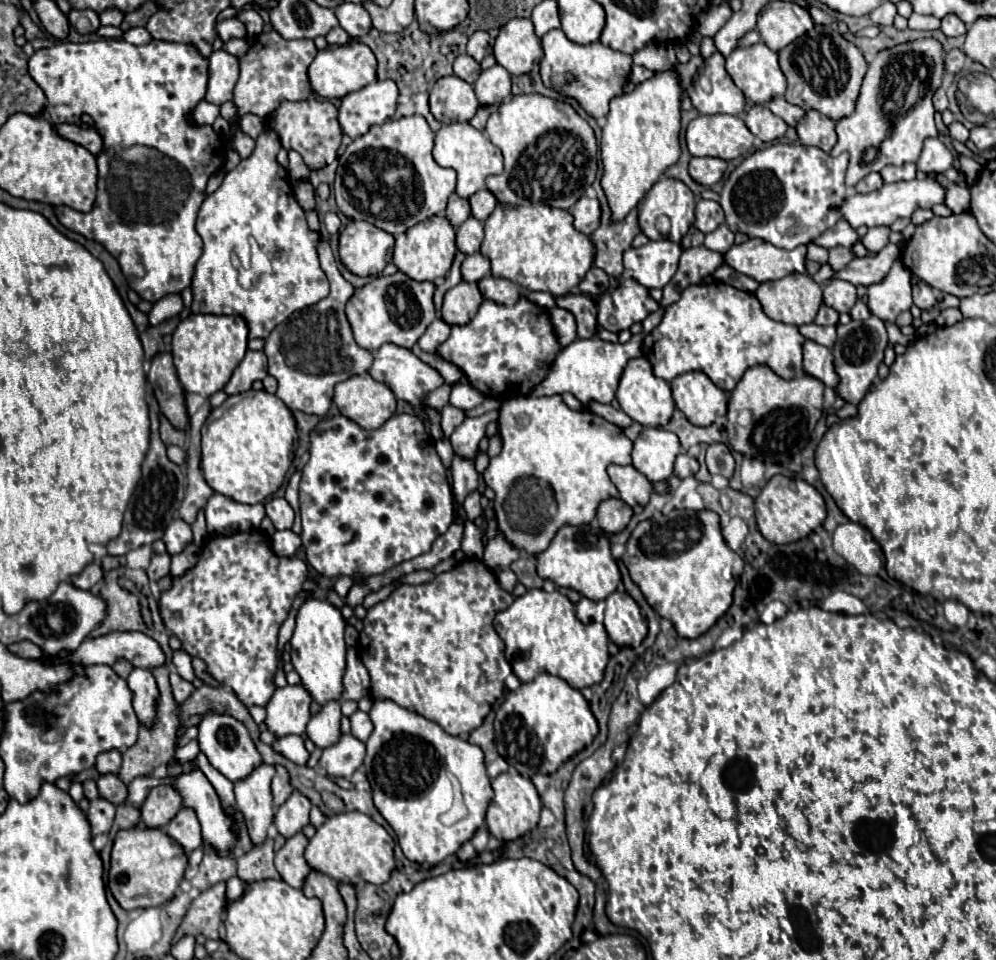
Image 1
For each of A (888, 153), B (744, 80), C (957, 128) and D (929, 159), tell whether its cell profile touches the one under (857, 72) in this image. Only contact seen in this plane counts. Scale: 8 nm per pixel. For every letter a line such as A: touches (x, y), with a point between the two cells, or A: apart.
A: touches (857, 95)
B: touches (782, 71)
C: apart
D: apart

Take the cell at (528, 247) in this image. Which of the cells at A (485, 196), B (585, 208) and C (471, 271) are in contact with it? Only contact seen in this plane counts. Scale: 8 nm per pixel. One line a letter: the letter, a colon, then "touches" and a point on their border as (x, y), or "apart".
A: touches (491, 213)
B: touches (575, 227)
C: touches (490, 261)

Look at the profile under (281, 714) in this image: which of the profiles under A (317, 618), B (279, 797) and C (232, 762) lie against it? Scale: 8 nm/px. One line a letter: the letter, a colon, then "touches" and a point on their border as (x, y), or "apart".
A: touches (308, 691)
B: apart
C: apart

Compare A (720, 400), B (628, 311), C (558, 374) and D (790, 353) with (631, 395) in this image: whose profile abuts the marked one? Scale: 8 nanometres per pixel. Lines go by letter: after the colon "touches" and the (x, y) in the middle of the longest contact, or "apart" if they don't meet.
A: touches (672, 397)
B: apart
C: touches (622, 372)
D: touches (652, 370)

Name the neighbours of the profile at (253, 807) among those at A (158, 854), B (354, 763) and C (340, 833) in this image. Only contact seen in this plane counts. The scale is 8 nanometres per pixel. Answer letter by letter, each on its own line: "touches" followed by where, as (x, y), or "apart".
A: apart
B: apart
C: apart

